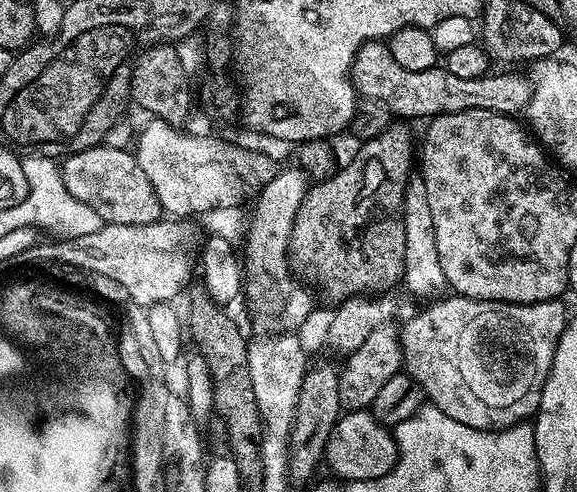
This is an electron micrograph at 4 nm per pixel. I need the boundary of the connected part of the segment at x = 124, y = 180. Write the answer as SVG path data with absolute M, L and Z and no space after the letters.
M88 146L84 152L74 152L66 157L62 161L61 171L65 190L69 190L77 202L85 202L85 206L101 214L108 224L141 226L153 223L164 215L163 203L157 198L145 170L126 148Z

